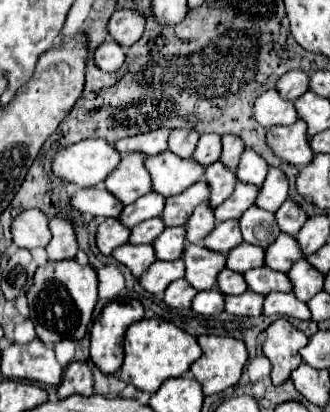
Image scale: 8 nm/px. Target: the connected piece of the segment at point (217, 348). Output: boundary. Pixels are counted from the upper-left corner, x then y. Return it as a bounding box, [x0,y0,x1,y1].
[191,336,249,396]

